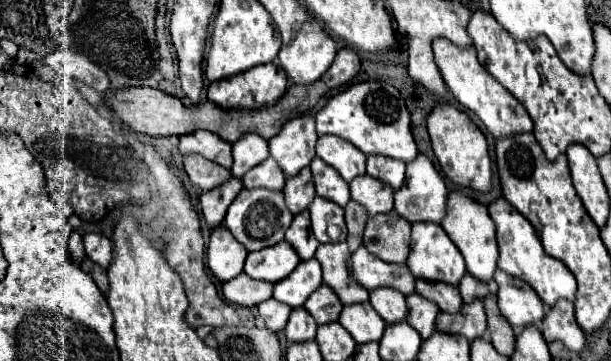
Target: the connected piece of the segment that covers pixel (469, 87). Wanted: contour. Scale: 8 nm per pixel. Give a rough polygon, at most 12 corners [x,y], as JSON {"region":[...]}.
{"region":[[432,41],[442,79],[494,137],[532,131],[474,45]]}

